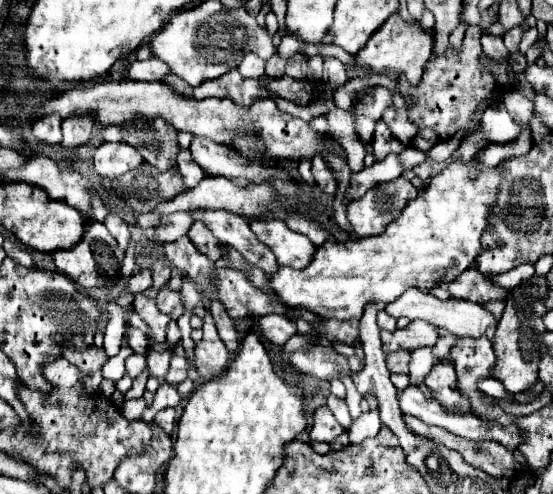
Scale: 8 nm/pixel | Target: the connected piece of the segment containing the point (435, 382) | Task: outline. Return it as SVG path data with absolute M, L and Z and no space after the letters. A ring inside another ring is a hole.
M440 360L432 366L430 374L424 378L424 384L432 392L432 398L436 398L446 408L456 408L462 412L468 412L468 396L464 396L458 390L456 382L456 370L452 360Z

